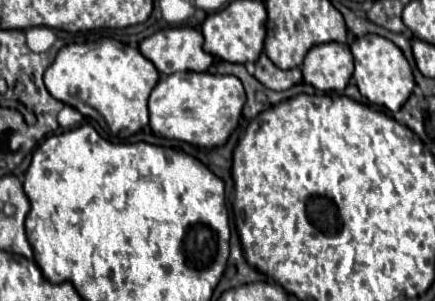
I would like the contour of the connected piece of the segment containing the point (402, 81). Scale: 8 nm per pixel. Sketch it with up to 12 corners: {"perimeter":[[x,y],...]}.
{"perimeter":[[357,37],[353,79],[371,103],[397,111],[415,87],[393,41]]}

